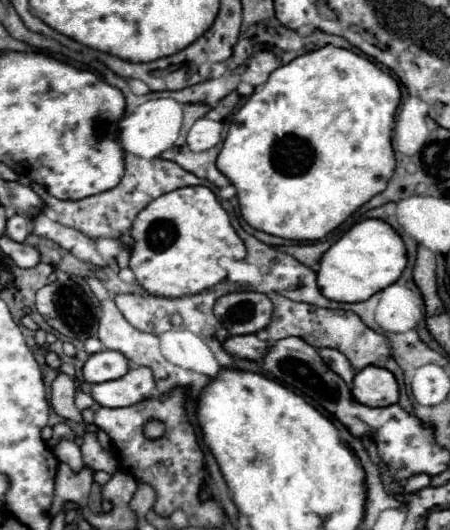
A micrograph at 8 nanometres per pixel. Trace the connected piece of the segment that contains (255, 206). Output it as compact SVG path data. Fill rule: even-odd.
M323 46L319 50L307 52L295 60L291 60L289 64L277 68L269 80L261 86L255 88L255 92L247 98L247 102L243 104L243 108L233 116L233 122L229 126L227 138L223 142L223 148L217 156L217 168L221 174L225 174L231 184L237 190L237 198L239 198L239 208L241 214L245 218L245 222L249 226L253 226L255 230L285 238L285 240L299 240L299 242L313 242L319 240L323 236L327 236L329 232L333 232L339 224L343 224L357 208L361 208L365 202L369 202L375 194L383 192L389 178L393 176L395 170L395 152L391 146L391 138L393 138L393 126L395 126L395 112L397 106L401 102L401 90L397 80L383 72L377 64L373 64L369 58L359 56L351 50L345 48L337 48L337 46Z

